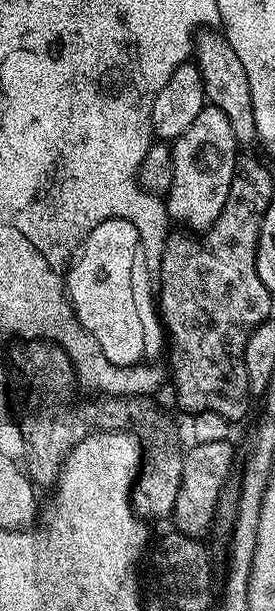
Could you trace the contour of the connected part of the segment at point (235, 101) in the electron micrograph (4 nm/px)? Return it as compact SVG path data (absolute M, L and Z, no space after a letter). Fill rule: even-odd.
M204 31L195 38L194 64L204 80L204 96L207 104L218 107L218 111L226 115L230 131L234 131L234 139L241 146L253 144L256 141L256 127L254 107L250 103L250 79L246 79L246 70L242 68L238 54L234 52L234 47L230 47L223 32Z

